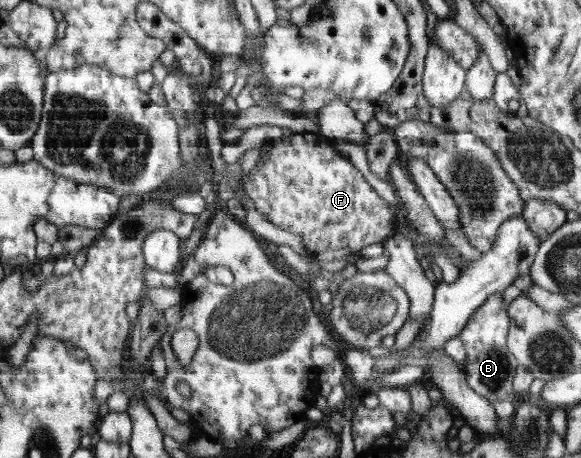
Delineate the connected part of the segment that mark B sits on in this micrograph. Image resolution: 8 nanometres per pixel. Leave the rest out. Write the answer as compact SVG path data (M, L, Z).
M495 293L485 298L483 304L477 306L475 312L469 316L469 320L463 326L462 334L458 337L463 342L467 357L464 365L466 384L484 400L487 400L490 406L493 401L505 400L515 403L519 398L512 386L514 373L519 365L506 346L511 319L507 315L501 295L502 293Z

